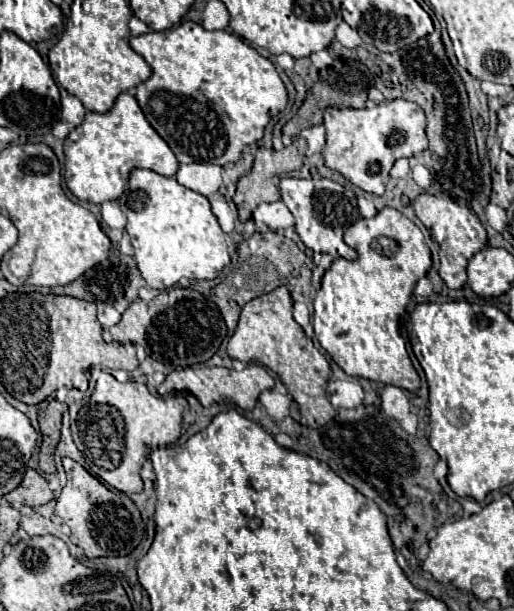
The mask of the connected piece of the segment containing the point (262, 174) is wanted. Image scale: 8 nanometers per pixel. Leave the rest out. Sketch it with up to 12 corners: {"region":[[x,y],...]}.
{"region":[[303,142],[259,148],[237,192],[255,208],[279,200],[275,180],[299,170]]}

